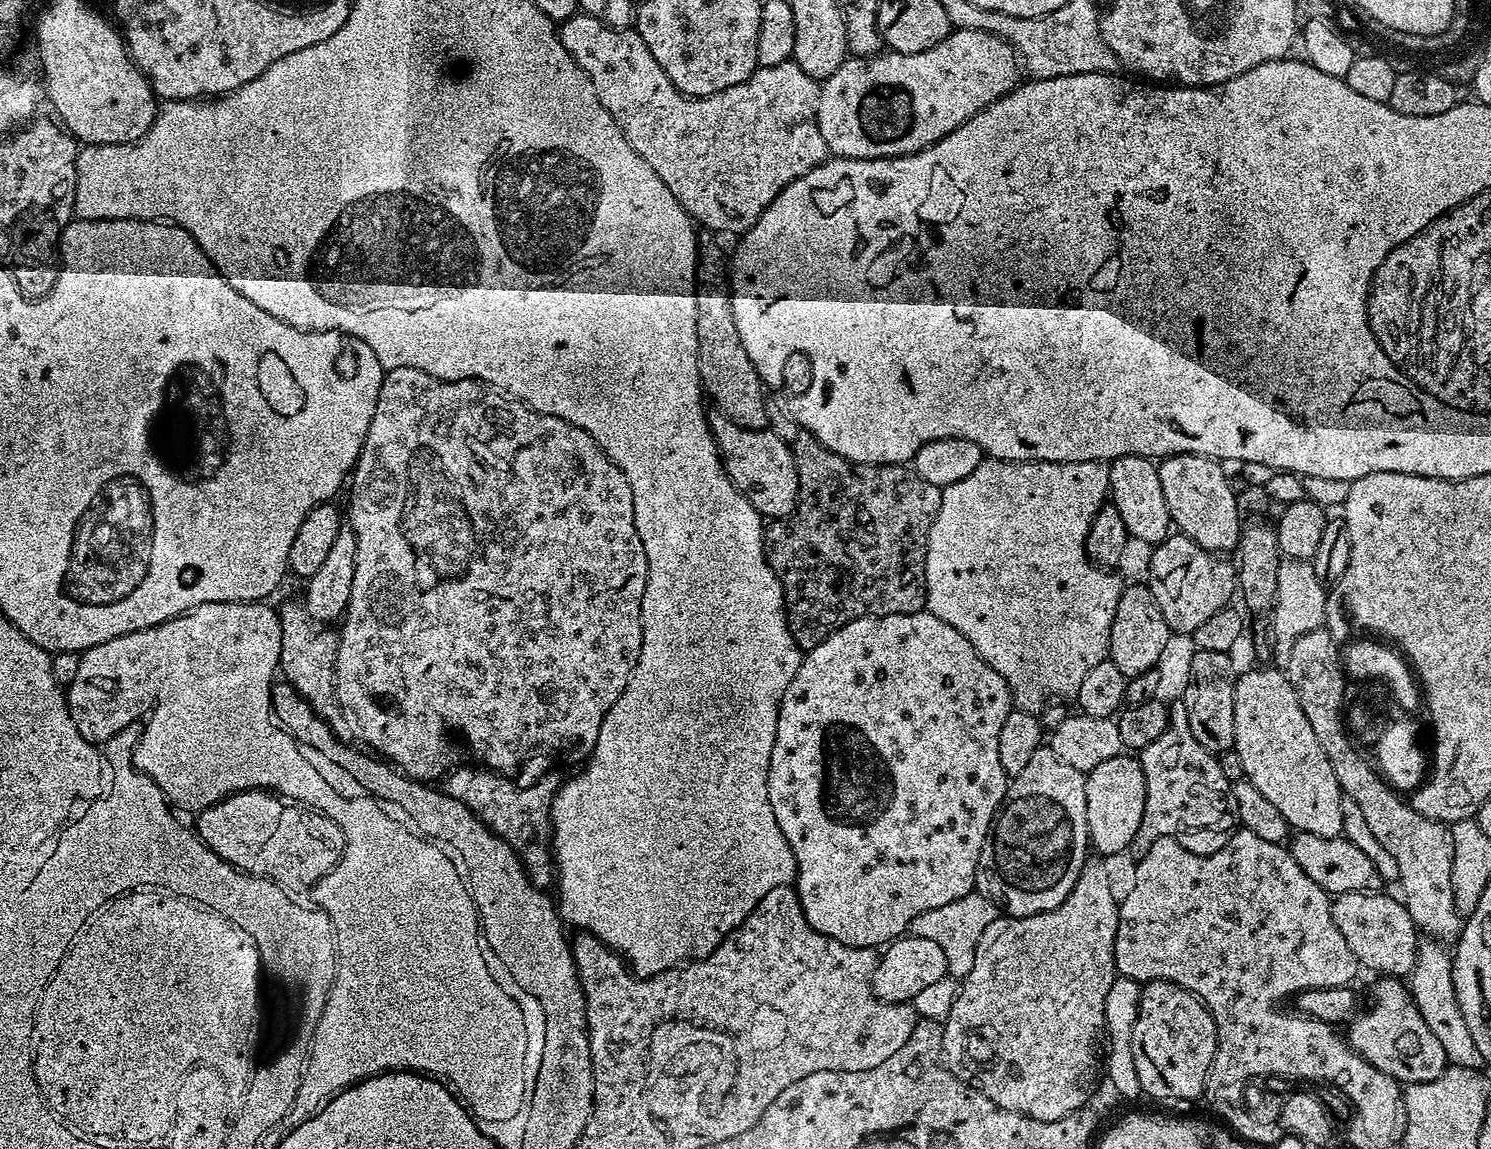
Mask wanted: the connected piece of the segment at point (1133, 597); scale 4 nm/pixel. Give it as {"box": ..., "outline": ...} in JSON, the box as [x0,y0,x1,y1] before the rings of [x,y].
{"box":[1108,583,1168,678],"outline":[[[1129,583],[1118,598],[1118,610],[1114,610],[1114,626],[1110,630],[1108,654],[1118,670],[1129,678],[1153,671],[1160,655],[1168,648],[1168,636],[1168,623],[1166,618],[1162,618],[1162,610],[1158,610],[1158,602],[1154,602],[1154,594],[1148,589],[1147,583]]]}

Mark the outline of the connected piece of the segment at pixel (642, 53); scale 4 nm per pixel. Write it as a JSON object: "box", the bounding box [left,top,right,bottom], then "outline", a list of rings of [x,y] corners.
{"box":[558,11,830,234],"outline":[[[577,11],[576,15],[559,25],[558,35],[562,46],[566,46],[570,58],[574,58],[577,66],[590,78],[590,82],[598,94],[598,102],[602,102],[602,106],[610,114],[610,118],[614,118],[614,122],[622,130],[626,142],[630,142],[630,146],[644,159],[646,166],[650,166],[650,170],[654,170],[654,174],[658,174],[658,178],[662,178],[662,182],[666,182],[666,190],[670,190],[670,194],[674,194],[674,198],[678,198],[680,205],[686,209],[688,215],[701,229],[709,228],[712,232],[736,232],[735,234],[749,232],[766,208],[774,202],[774,198],[778,198],[782,189],[790,186],[798,178],[802,178],[802,174],[814,170],[814,166],[818,166],[823,160],[829,159],[830,153],[822,138],[822,130],[818,130],[820,84],[814,78],[810,78],[810,74],[806,74],[806,70],[802,70],[792,60],[769,68],[757,67],[745,84],[730,86],[713,96],[690,97],[682,95],[674,86],[674,82],[670,82],[670,78],[666,78],[666,70],[662,70],[662,66],[658,66],[654,54],[650,54],[650,46],[646,46],[646,42],[642,42],[642,38],[632,28],[611,28],[606,26],[606,22],[598,22],[598,18]]]}

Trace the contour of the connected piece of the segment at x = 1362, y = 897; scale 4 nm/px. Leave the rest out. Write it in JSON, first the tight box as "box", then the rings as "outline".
{"box":[1332,892,1418,978],"outline":[[[1347,892],[1335,897],[1332,913],[1336,916],[1336,925],[1342,930],[1350,950],[1354,950],[1357,961],[1372,972],[1380,972],[1384,978],[1411,977],[1416,965],[1418,947],[1418,929],[1410,918],[1408,907],[1403,899],[1384,896],[1378,892]]]}

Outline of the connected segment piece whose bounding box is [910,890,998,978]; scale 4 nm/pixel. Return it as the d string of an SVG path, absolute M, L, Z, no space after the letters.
M973 890L946 906L938 906L934 910L926 910L926 914L918 914L914 918L911 935L930 938L941 947L948 962L948 976L963 978L974 970L974 958L978 954L978 942L982 942L982 934L986 934L986 926L994 922L998 915L998 906L990 898L986 898L980 891Z

